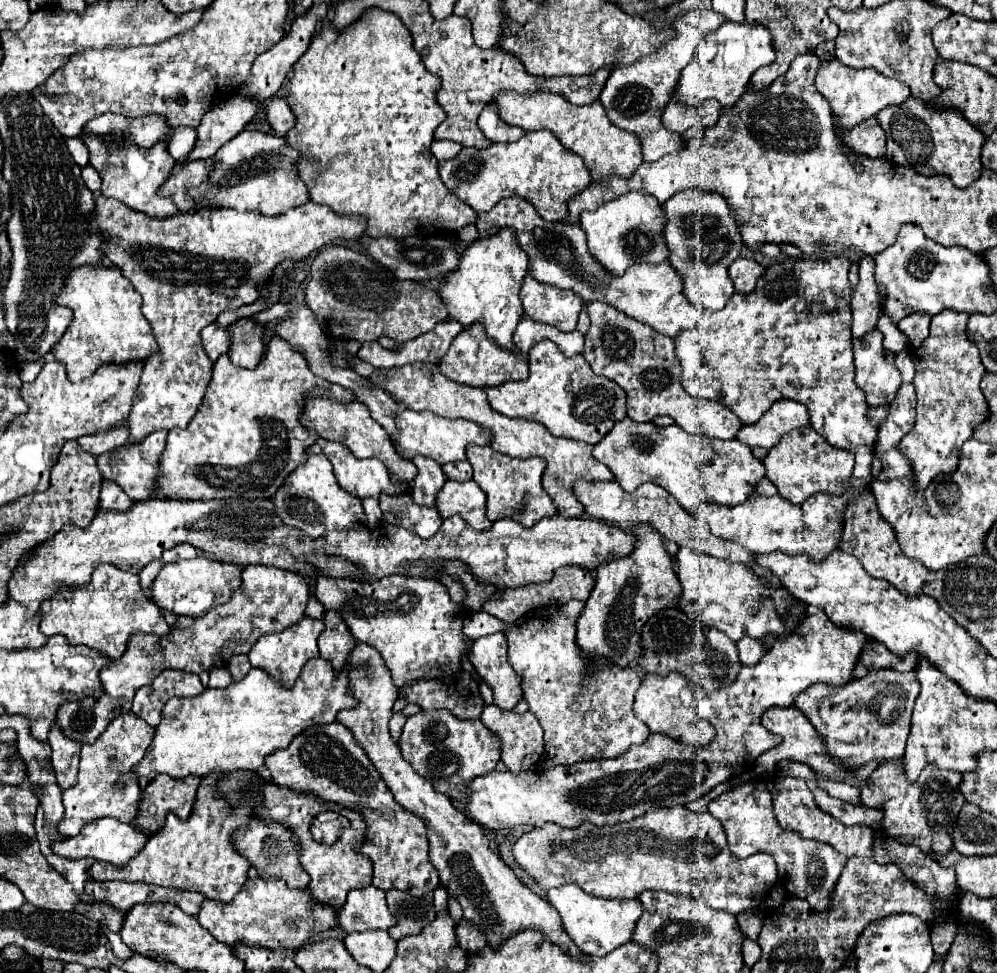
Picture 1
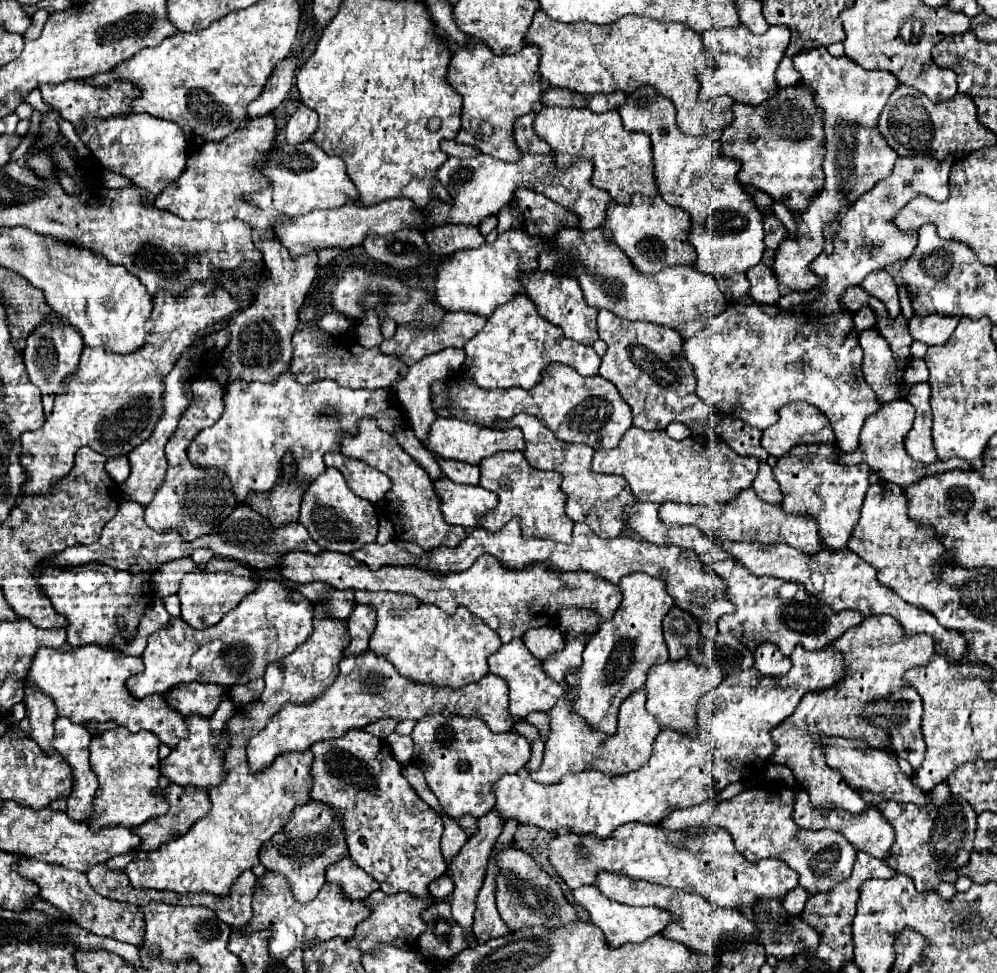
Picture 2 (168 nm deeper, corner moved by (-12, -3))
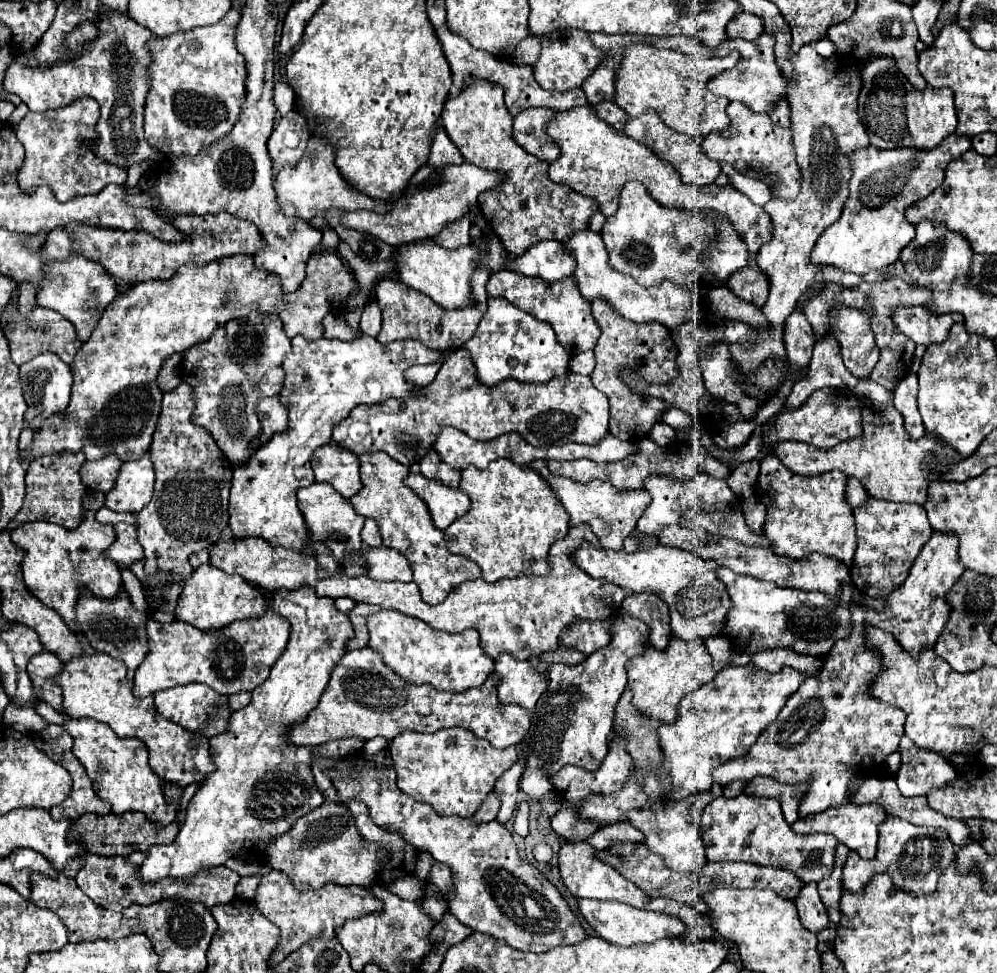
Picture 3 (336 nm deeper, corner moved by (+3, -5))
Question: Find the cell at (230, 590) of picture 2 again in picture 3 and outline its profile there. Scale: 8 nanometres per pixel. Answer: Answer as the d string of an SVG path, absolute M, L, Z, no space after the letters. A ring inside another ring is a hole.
M201 565L193 571L189 581L185 581L185 589L181 591L181 597L177 601L175 619L191 623L201 631L207 631L211 627L213 629L225 627L237 619L259 617L265 609L267 609L267 599L243 577L227 575L225 571L213 565Z

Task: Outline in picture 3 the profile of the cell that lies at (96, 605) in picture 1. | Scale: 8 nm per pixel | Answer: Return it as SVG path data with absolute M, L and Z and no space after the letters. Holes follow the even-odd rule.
M91 493L85 499L85 521L77 529L63 529L53 523L25 523L11 533L15 545L27 553L21 563L27 591L57 611L75 635L81 635L75 623L75 605L83 591L91 591L101 599L113 599L121 591L121 571L103 555L103 549L115 541L113 525L99 525L95 521L95 513L103 503L103 493Z

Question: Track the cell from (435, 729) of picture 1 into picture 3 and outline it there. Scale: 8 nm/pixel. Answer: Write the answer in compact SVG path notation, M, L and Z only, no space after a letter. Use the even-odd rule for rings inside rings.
M449 727L437 733L405 731L391 741L389 753L397 771L397 785L403 793L415 801L429 803L439 815L459 817L471 817L481 801L493 793L497 777L517 761L515 747L495 749L489 741L475 737L463 727Z

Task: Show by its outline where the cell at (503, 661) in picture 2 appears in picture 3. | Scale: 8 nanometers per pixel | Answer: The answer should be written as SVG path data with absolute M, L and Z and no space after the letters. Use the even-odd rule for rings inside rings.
M511 653L495 659L493 675L499 677L497 693L501 703L515 703L527 711L535 709L537 699L545 693L547 681L527 661L517 661Z

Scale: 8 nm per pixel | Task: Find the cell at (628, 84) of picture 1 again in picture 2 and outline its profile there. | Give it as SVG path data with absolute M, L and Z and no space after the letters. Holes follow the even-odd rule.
M642 87L628 95L618 113L628 131L644 131L650 135L654 175L662 199L690 213L690 243L698 255L696 269L712 275L728 301L738 301L750 287L746 271L758 265L764 255L764 221L760 219L754 197L746 195L740 183L736 183L740 163L722 155L720 141L684 135L676 125L676 109L672 101L658 95L654 87Z

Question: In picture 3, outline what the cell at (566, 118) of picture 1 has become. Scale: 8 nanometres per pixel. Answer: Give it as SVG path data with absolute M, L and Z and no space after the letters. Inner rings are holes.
M591 105L569 109L565 113L553 115L553 119L547 123L547 135L557 143L561 149L561 155L557 161L549 163L549 179L555 183L565 183L573 191L587 195L597 201L599 211L609 217L617 211L619 193L627 181L639 181L651 197L655 197L657 203L663 207L677 207L677 209L715 209L721 215L729 217L739 237L747 243L749 253L755 255L757 249L767 243L773 237L773 225L769 221L769 215L763 211L763 207L751 203L751 199L731 185L717 187L717 185L685 185L677 171L657 159L645 145L641 145L635 139L629 139L627 135L613 131L613 127L605 121L601 121Z

